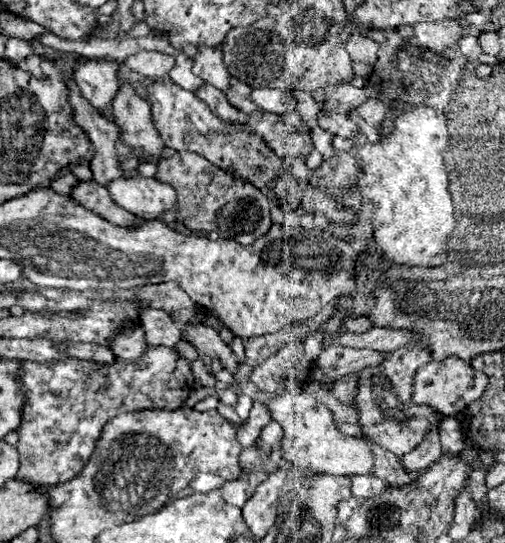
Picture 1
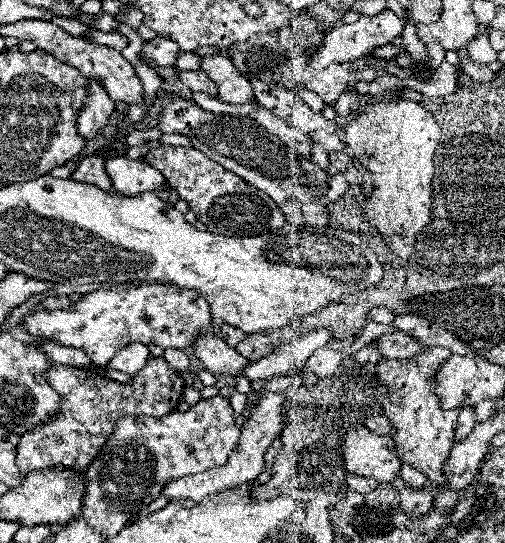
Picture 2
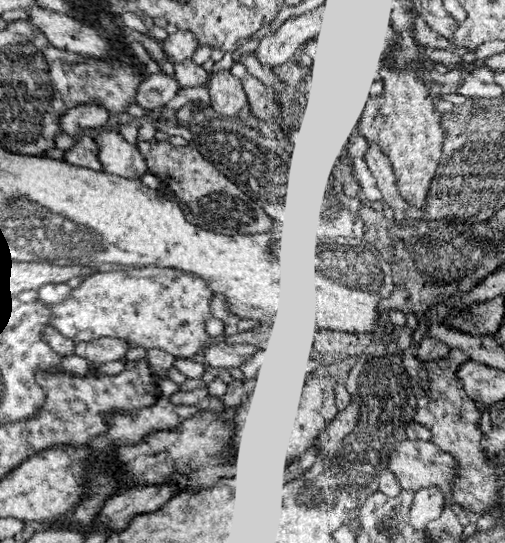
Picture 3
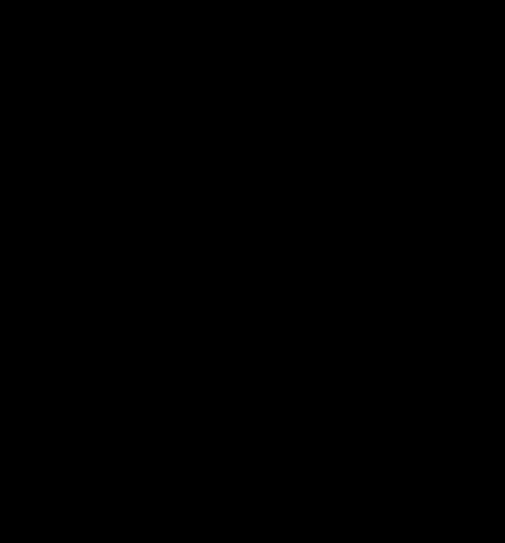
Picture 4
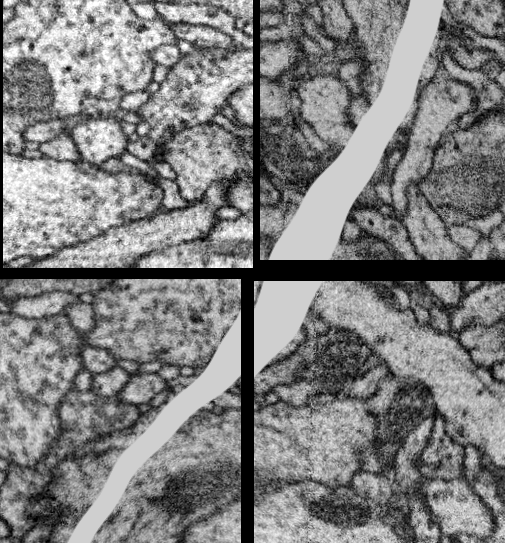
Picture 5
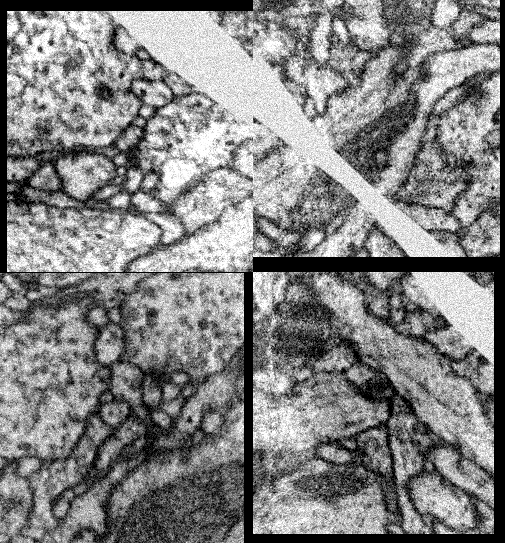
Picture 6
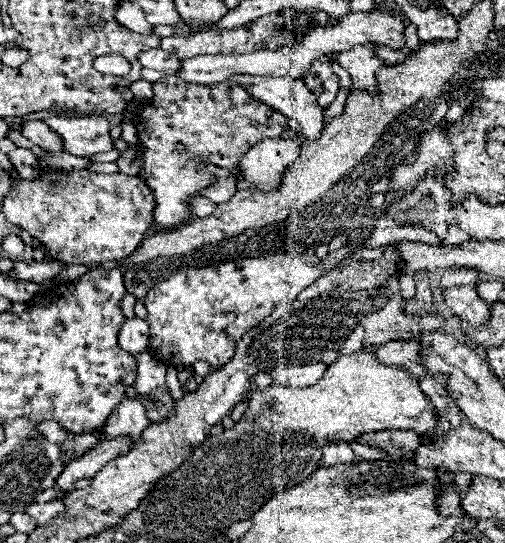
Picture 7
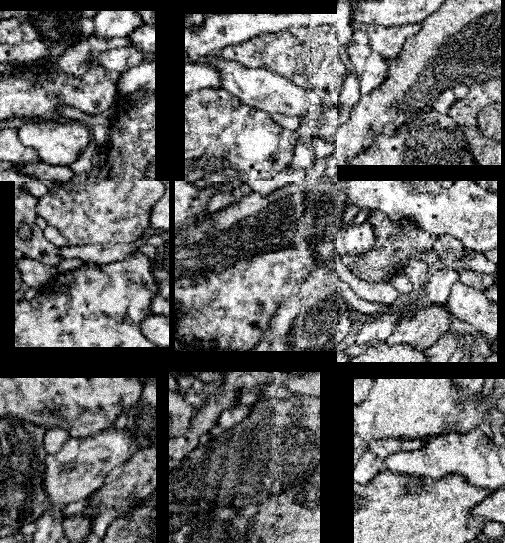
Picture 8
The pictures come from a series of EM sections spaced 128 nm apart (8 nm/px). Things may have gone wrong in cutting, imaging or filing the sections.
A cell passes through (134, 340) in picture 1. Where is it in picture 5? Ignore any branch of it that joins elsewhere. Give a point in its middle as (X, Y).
(106, 386)

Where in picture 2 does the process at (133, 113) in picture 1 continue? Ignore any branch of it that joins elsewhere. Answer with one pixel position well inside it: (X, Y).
(96, 62)

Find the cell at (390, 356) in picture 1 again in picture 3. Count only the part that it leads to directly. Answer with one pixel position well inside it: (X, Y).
(449, 414)

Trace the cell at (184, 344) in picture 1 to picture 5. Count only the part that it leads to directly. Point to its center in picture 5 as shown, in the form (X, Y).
(141, 388)

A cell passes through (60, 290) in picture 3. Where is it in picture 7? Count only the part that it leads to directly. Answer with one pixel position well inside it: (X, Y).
(136, 336)

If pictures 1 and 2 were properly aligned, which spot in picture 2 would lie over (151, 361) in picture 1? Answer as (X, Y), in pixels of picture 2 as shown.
(139, 363)

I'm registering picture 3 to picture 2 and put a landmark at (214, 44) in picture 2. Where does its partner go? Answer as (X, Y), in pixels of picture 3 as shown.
(212, 47)

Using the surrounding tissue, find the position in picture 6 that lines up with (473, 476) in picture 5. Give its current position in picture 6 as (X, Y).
(437, 458)

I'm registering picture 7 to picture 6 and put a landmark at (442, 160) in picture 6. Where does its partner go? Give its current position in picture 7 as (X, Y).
(442, 177)

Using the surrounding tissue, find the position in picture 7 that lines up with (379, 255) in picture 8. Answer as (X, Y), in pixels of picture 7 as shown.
(386, 254)

